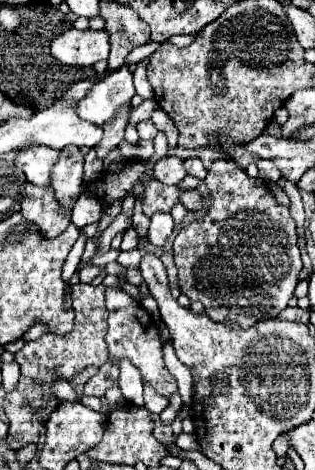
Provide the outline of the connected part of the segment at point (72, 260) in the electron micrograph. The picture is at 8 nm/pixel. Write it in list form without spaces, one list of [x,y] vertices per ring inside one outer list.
[[[80,236],[80,238],[76,240],[76,246],[70,250],[70,254],[68,254],[66,262],[64,262],[62,278],[66,280],[66,300],[68,300],[68,304],[72,304],[72,302],[70,302],[70,284],[68,284],[68,280],[70,280],[70,276],[76,272],[76,266],[78,266],[78,262],[80,262],[80,258],[82,258],[82,252],[84,252],[84,244],[86,244],[86,238]]]

